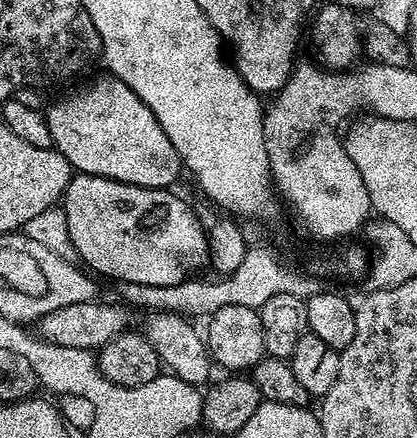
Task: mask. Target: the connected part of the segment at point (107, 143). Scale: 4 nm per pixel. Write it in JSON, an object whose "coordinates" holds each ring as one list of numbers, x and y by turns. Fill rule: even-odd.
{"coordinates":[[104,75,101,81,96,81,77,93,68,93,65,97,58,98,46,109,46,116,52,144,72,164,73,170,109,177,127,185,166,190,171,190,172,184,182,174,178,151,174,151,174,143,166,139,166,131,162,131,158,119,154,119,154,111,150,111,150,107,146,107,146,103,142,103,142,99,138,99,138,95,117,77]]}

